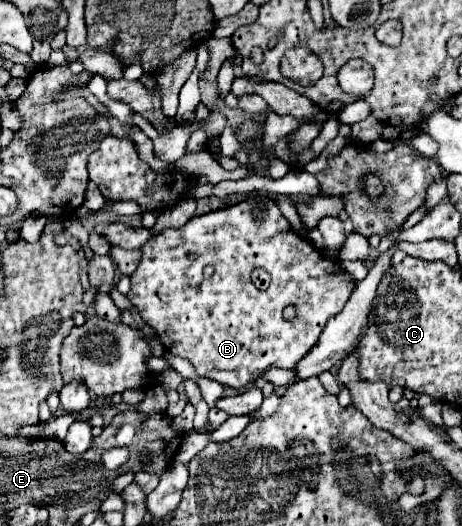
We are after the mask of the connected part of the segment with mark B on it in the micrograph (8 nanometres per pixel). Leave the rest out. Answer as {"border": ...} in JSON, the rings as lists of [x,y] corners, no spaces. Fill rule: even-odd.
{"border":[[[259,195],[257,199],[247,199],[239,205],[233,205],[233,207],[227,207],[227,209],[219,209],[219,211],[213,211],[213,213],[207,213],[207,215],[199,215],[199,217],[193,217],[183,229],[165,229],[163,233],[151,237],[145,245],[143,245],[143,259],[139,263],[139,267],[135,269],[135,273],[131,275],[131,293],[129,293],[129,301],[139,309],[141,317],[155,329],[155,333],[159,335],[159,341],[165,345],[165,349],[177,357],[183,357],[187,359],[199,377],[207,377],[207,379],[213,379],[221,385],[227,385],[227,387],[233,387],[233,389],[239,389],[239,387],[245,387],[245,385],[251,385],[255,383],[257,377],[261,377],[267,369],[271,367],[281,367],[281,369],[295,369],[295,365],[301,361],[301,357],[305,353],[309,353],[309,349],[315,345],[315,341],[319,339],[325,323],[337,315],[345,303],[349,301],[351,297],[351,289],[355,287],[355,281],[353,277],[343,269],[339,267],[339,263],[331,261],[331,259],[325,259],[309,241],[301,239],[293,229],[291,225],[287,223],[287,219],[283,217],[283,213],[279,211],[279,207],[275,205],[275,201],[271,197],[263,197]],[[205,267],[213,267],[215,273],[211,277],[205,277]],[[257,267],[263,267],[265,271],[269,271],[271,275],[271,285],[267,291],[259,291],[253,283],[251,283],[251,271],[257,269]],[[287,305],[293,305],[297,307],[297,315],[293,319],[293,323],[287,323],[283,321],[281,313]]]}

